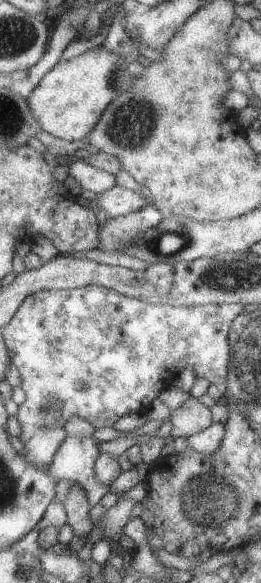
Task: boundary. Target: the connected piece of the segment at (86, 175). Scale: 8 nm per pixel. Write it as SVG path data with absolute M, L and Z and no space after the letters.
M72 154L59 155L59 164L67 168L67 174L75 178L84 189L93 191L97 196L111 190L117 182L115 175L93 166L87 158L75 158Z

